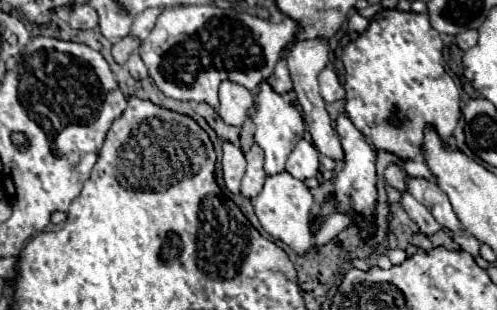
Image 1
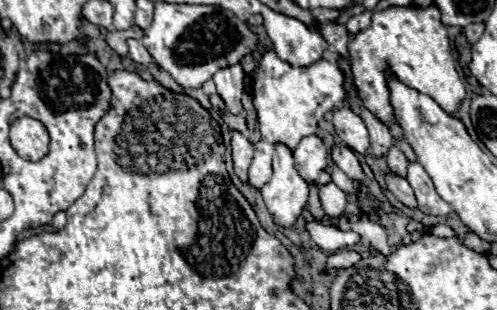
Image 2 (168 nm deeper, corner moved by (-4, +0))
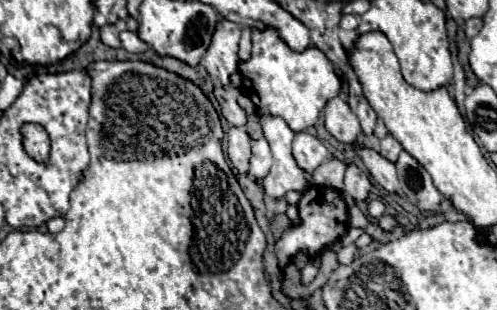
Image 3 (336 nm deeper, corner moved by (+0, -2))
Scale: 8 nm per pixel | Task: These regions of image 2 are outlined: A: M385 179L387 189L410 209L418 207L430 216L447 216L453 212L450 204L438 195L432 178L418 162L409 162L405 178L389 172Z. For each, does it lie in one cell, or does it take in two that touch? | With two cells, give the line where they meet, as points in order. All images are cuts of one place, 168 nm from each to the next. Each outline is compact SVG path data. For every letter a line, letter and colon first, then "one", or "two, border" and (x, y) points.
A: two, border (405, 177), (415, 196), (417, 206)

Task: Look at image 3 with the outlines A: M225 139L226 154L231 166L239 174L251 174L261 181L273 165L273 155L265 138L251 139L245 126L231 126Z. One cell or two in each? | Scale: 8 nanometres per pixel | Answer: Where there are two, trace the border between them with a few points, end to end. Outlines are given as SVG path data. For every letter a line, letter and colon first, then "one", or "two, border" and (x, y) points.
A: two, border (253, 140), (248, 162), (249, 173)

